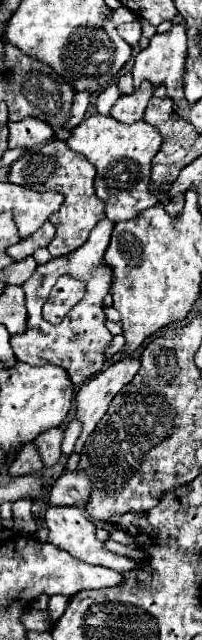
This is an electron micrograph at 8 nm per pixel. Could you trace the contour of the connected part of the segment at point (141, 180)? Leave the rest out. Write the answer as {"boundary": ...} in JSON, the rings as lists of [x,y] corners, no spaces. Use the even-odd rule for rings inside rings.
{"boundary":[[[93,114],[83,120],[79,126],[73,128],[71,138],[67,140],[71,150],[83,154],[91,164],[97,168],[95,176],[95,194],[107,202],[107,218],[111,222],[131,220],[141,210],[155,206],[159,200],[151,194],[151,160],[159,152],[163,144],[163,136],[155,126],[147,124],[145,120],[123,124],[115,122],[115,118],[105,114]],[[141,172],[141,174],[139,174]]]}

